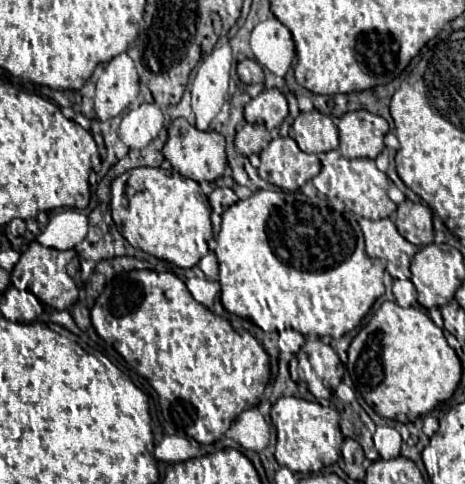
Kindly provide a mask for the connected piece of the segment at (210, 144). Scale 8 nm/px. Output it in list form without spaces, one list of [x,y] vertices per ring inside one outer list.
[[[177,118],[167,128],[167,140],[161,148],[165,160],[171,164],[175,172],[179,172],[185,178],[191,178],[195,182],[213,182],[217,180],[227,164],[225,156],[225,138],[213,130],[199,130],[193,124],[189,124],[185,118]]]

